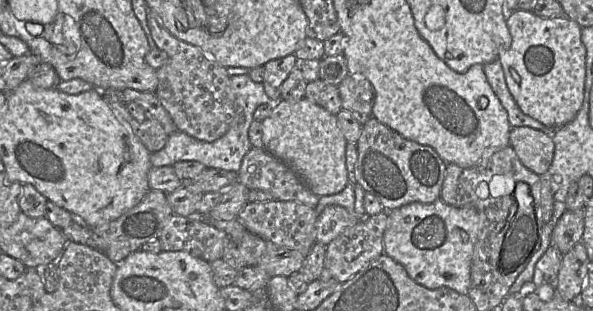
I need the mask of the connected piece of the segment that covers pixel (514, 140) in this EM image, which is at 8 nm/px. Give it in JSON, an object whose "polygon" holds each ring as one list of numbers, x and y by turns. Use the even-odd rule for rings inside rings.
{"polygon":[[512,127,510,145,521,163,538,175,545,174,551,166,555,144,552,134,531,127]]}

